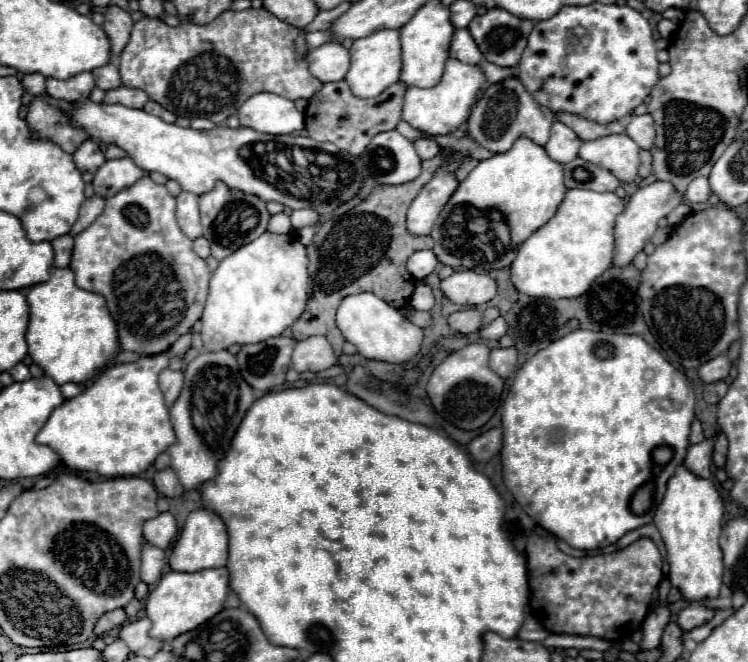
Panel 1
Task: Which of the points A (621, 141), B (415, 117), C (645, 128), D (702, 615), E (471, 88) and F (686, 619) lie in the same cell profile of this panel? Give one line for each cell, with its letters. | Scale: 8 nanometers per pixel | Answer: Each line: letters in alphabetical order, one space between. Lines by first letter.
A
B E
C
D F

